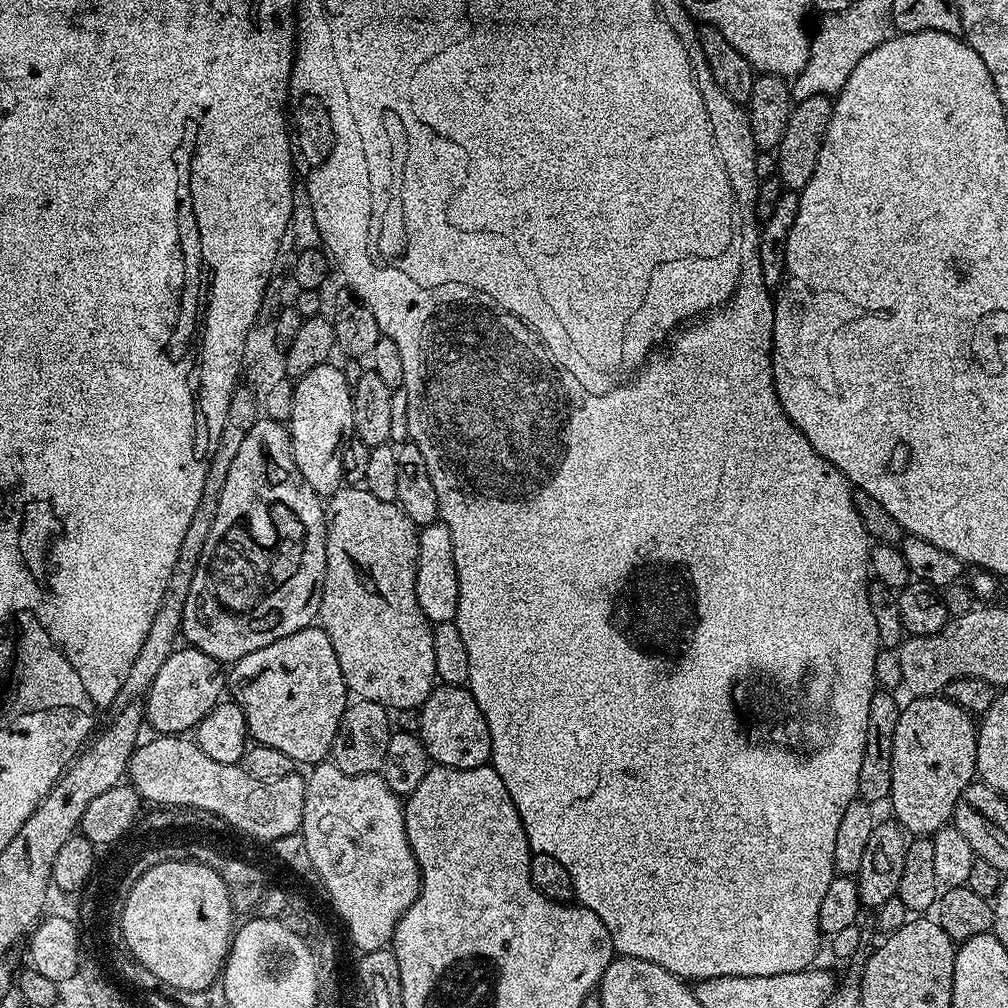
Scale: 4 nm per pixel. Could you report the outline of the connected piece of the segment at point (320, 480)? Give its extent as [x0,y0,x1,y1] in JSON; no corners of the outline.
[286,363,352,496]

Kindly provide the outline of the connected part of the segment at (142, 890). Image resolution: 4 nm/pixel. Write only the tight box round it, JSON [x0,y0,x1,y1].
[120,860,234,992]

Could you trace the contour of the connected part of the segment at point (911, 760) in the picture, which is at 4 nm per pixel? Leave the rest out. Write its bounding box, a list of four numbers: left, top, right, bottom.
[890,694,977,838]

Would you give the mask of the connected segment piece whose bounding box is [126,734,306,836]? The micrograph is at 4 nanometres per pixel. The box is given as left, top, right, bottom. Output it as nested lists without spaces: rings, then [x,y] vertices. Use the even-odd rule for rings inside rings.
[[[160,734],[147,744],[141,743],[132,753],[126,780],[140,793],[149,805],[154,806],[157,799],[176,800],[180,804],[199,804],[227,816],[234,824],[239,824],[256,835],[276,836],[295,828],[299,819],[300,797],[304,795],[305,777],[293,774],[278,778],[270,785],[254,783],[237,772],[240,764],[221,767],[214,764],[214,758],[202,754],[195,739],[180,734]]]

